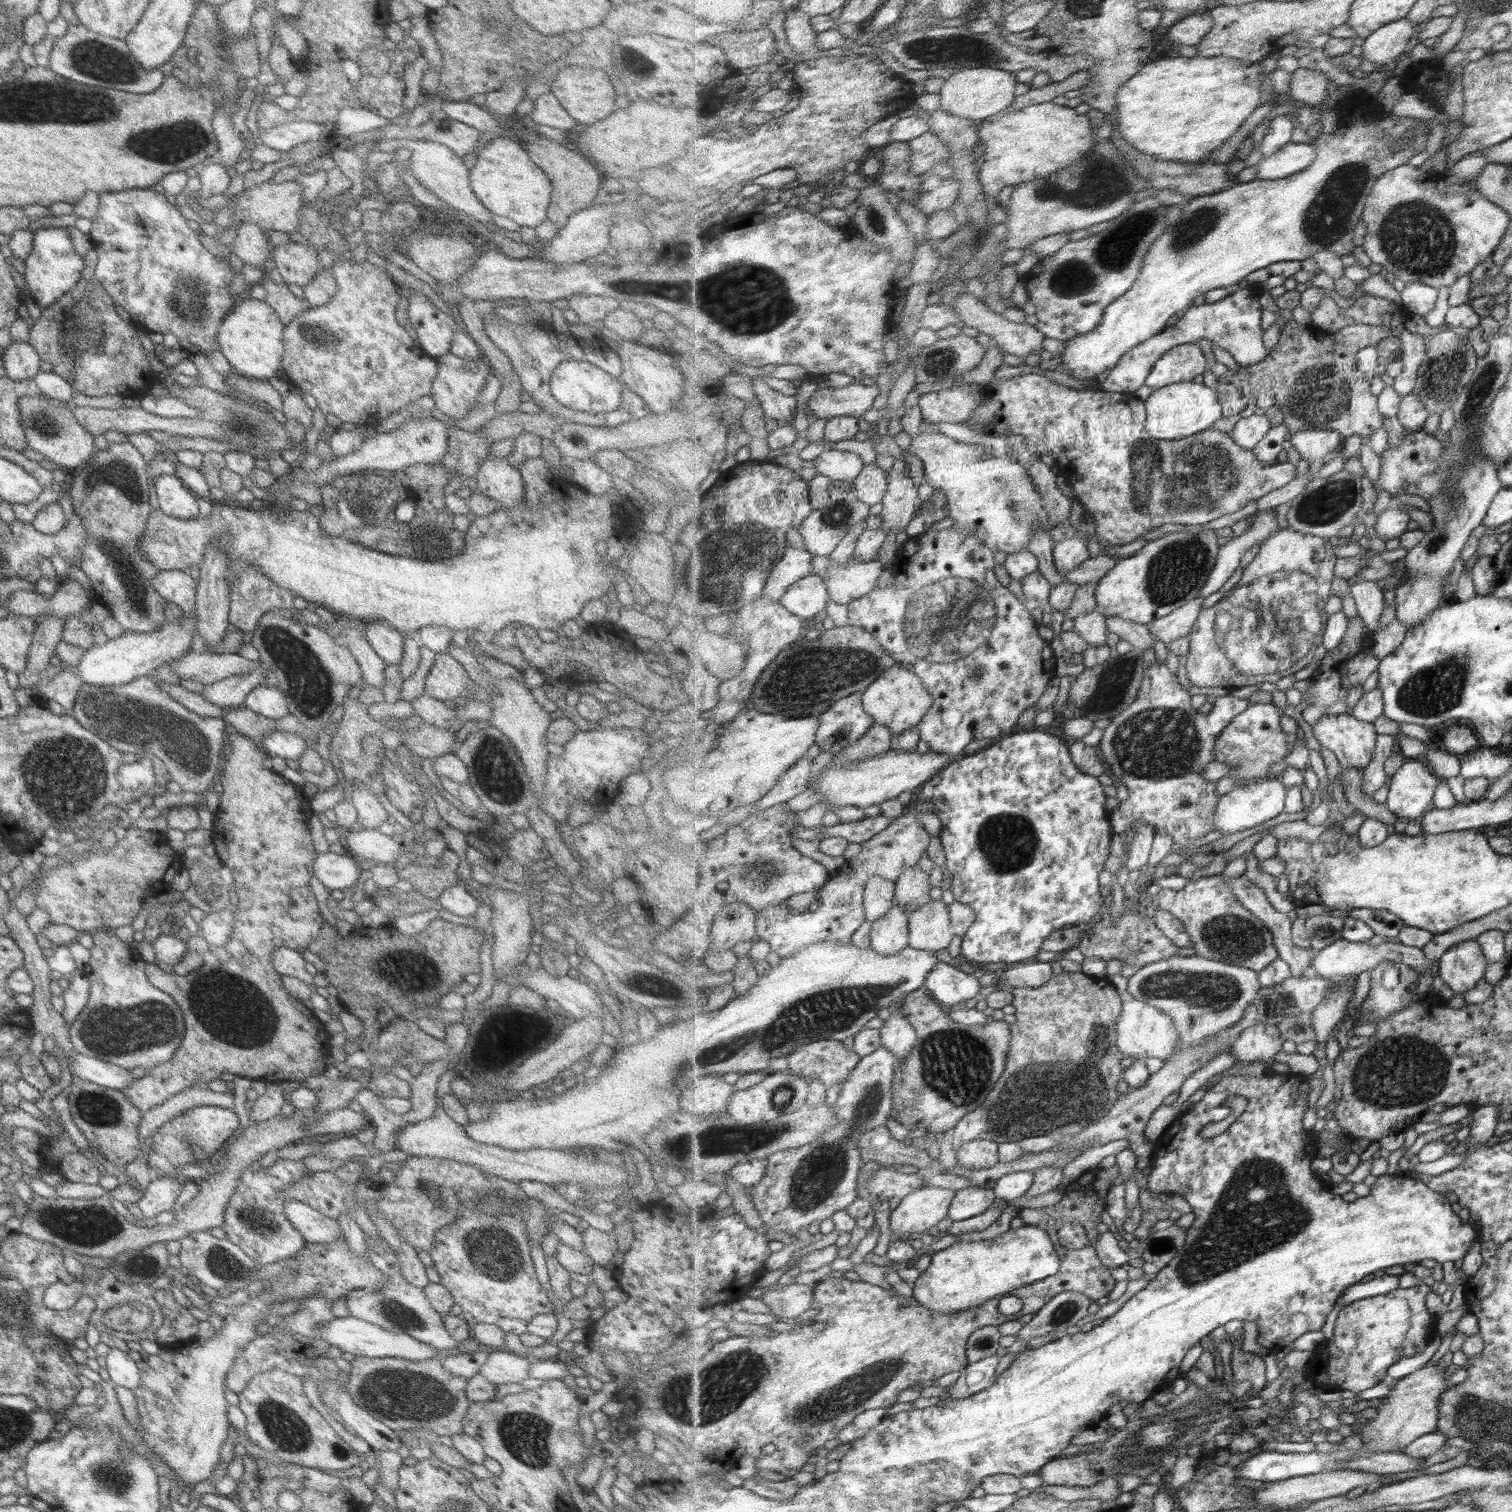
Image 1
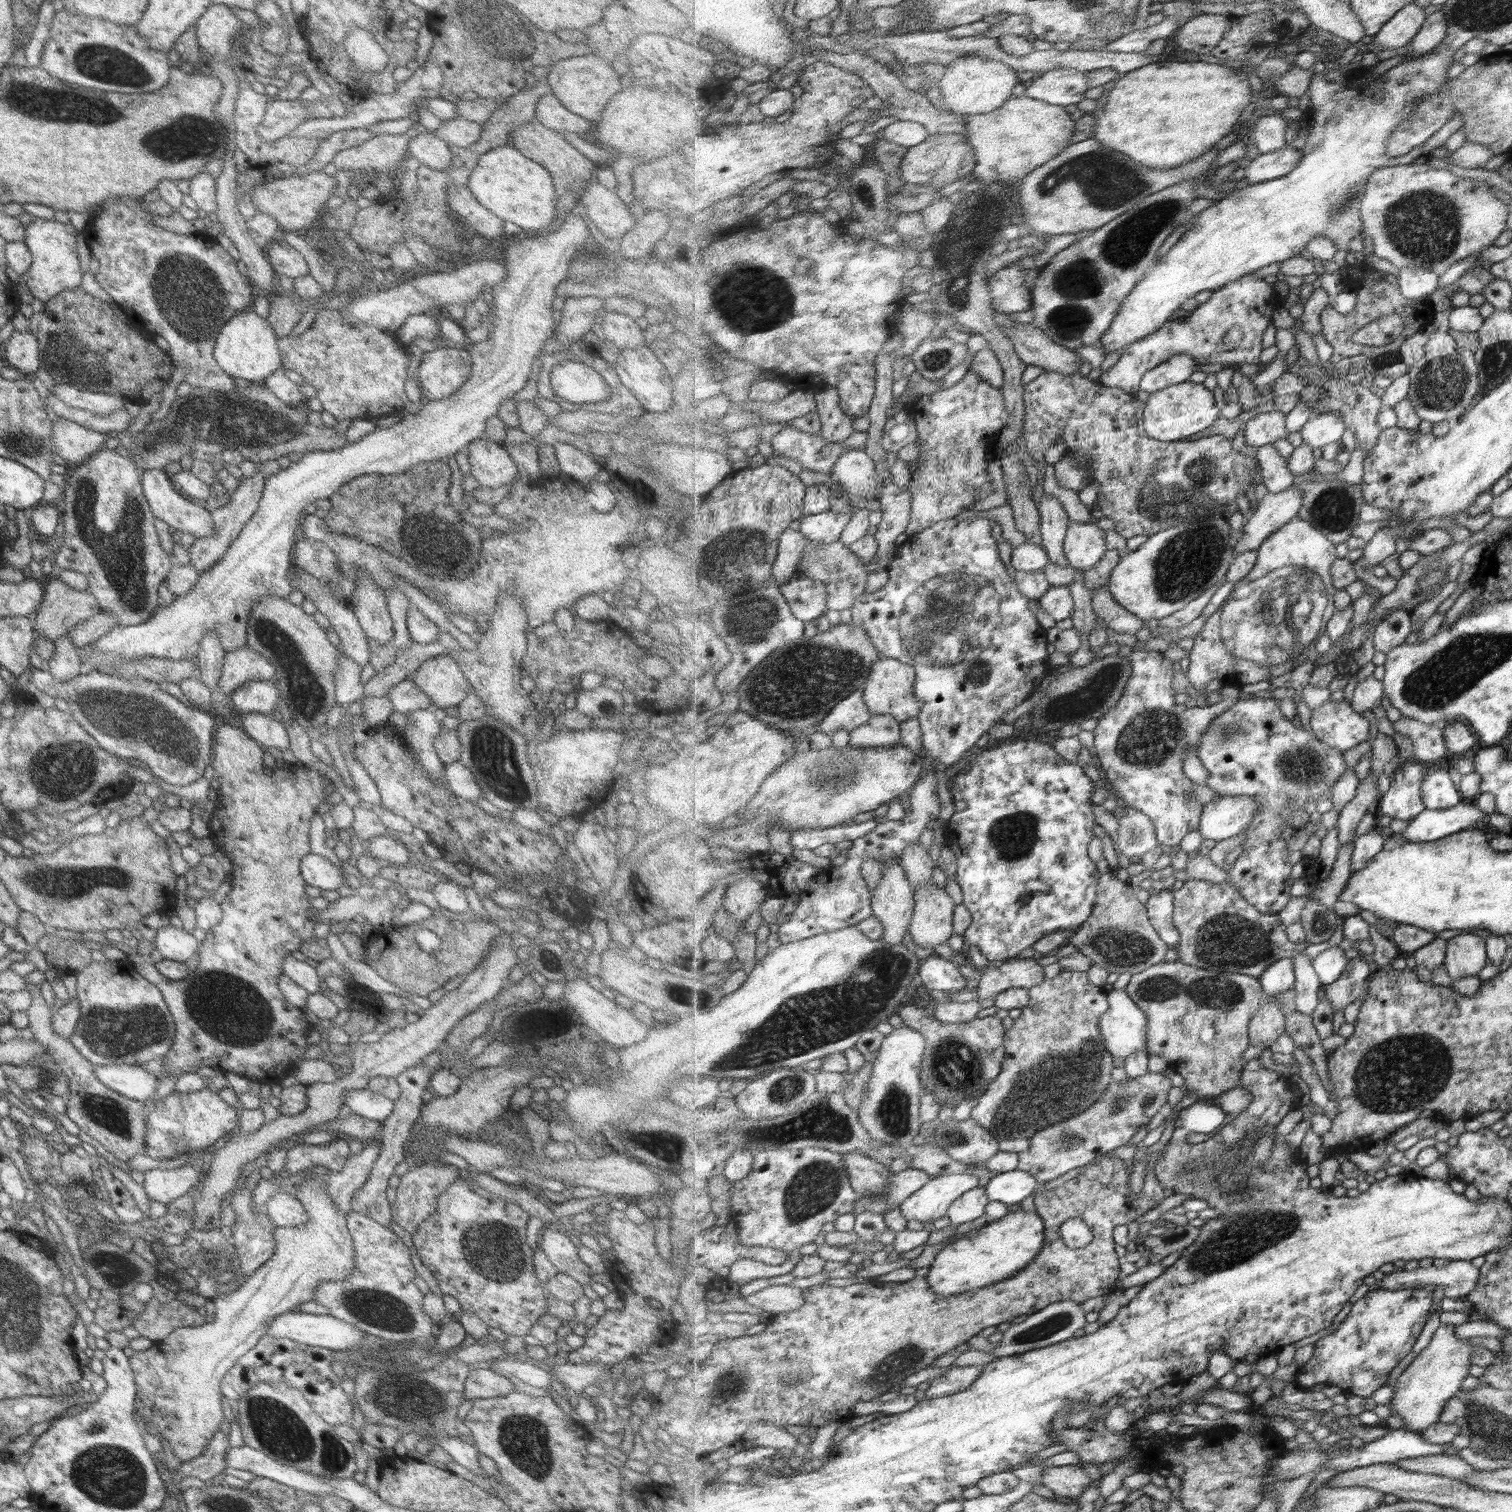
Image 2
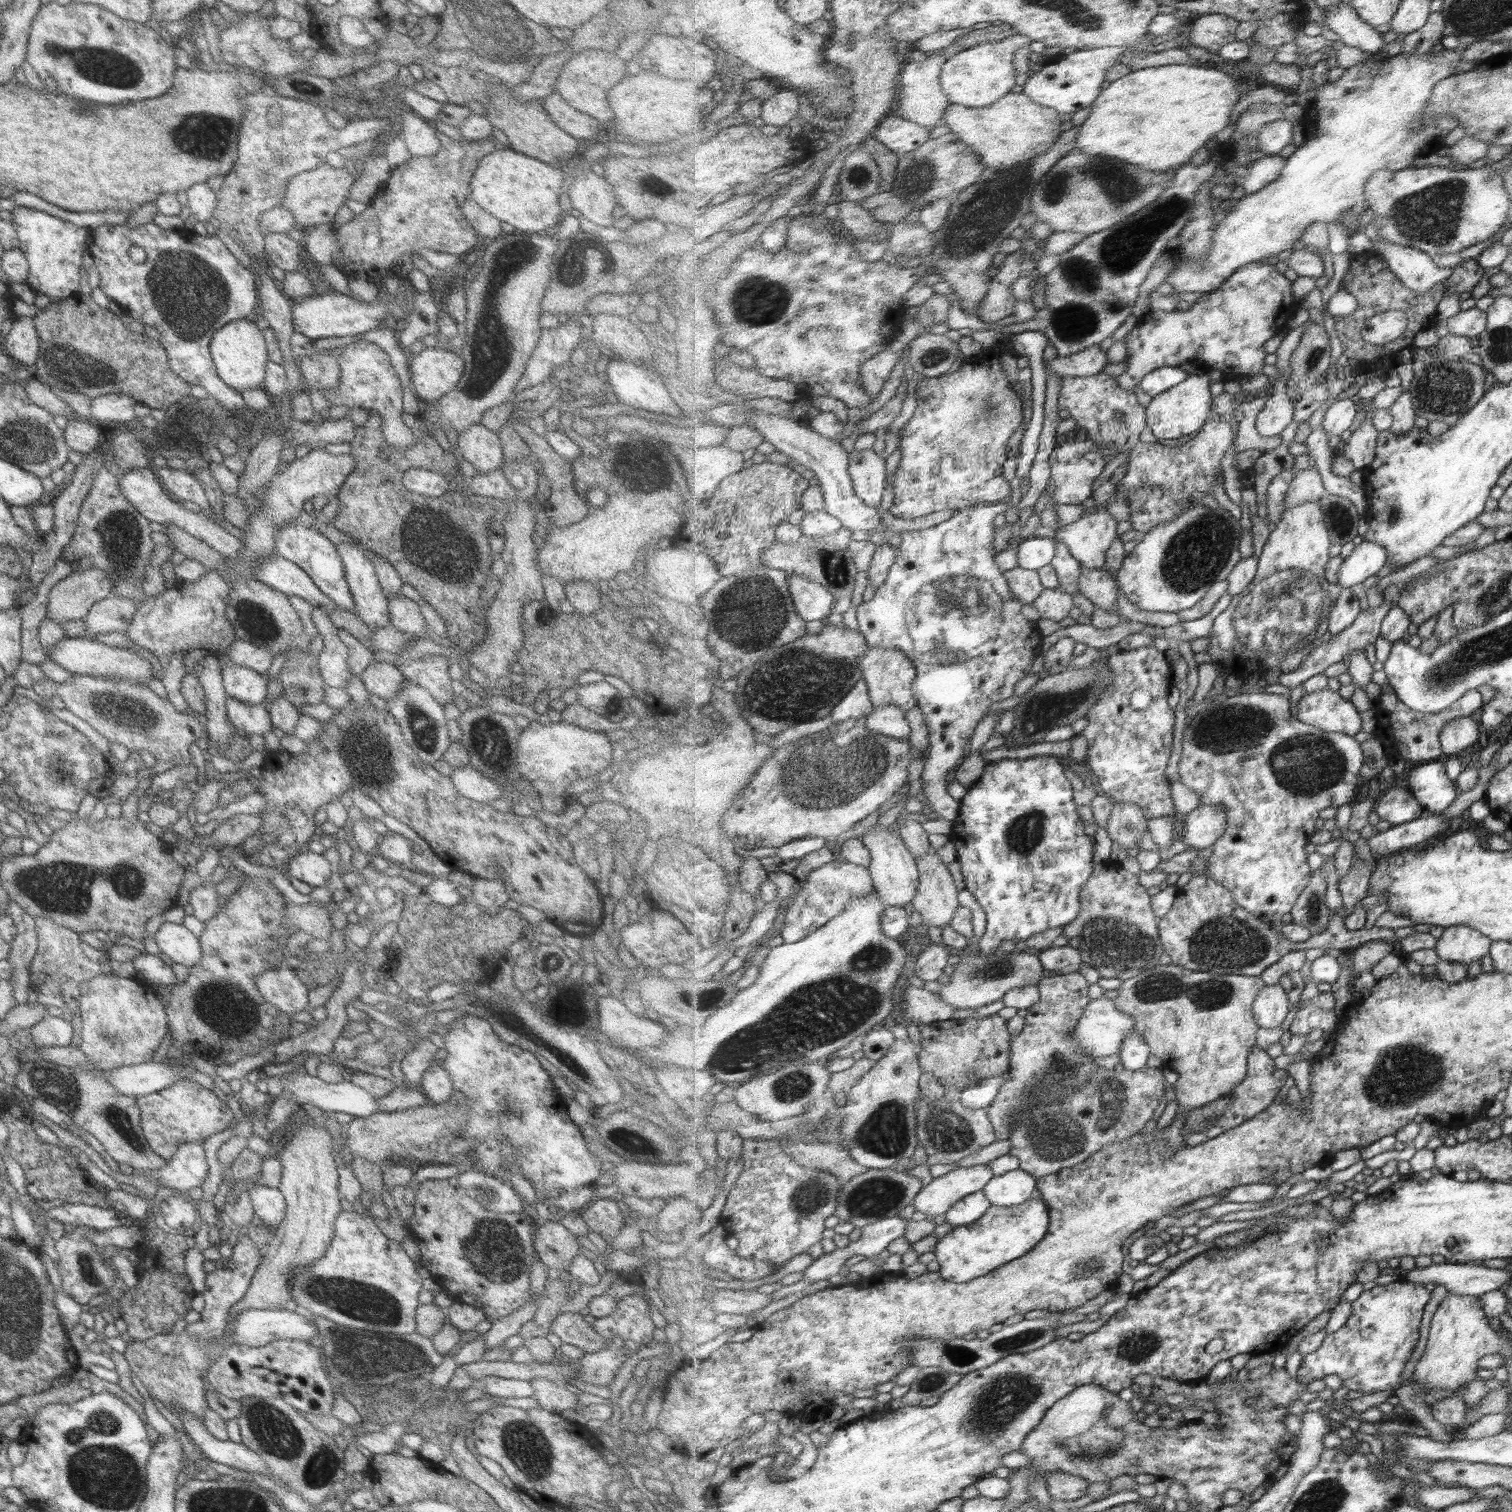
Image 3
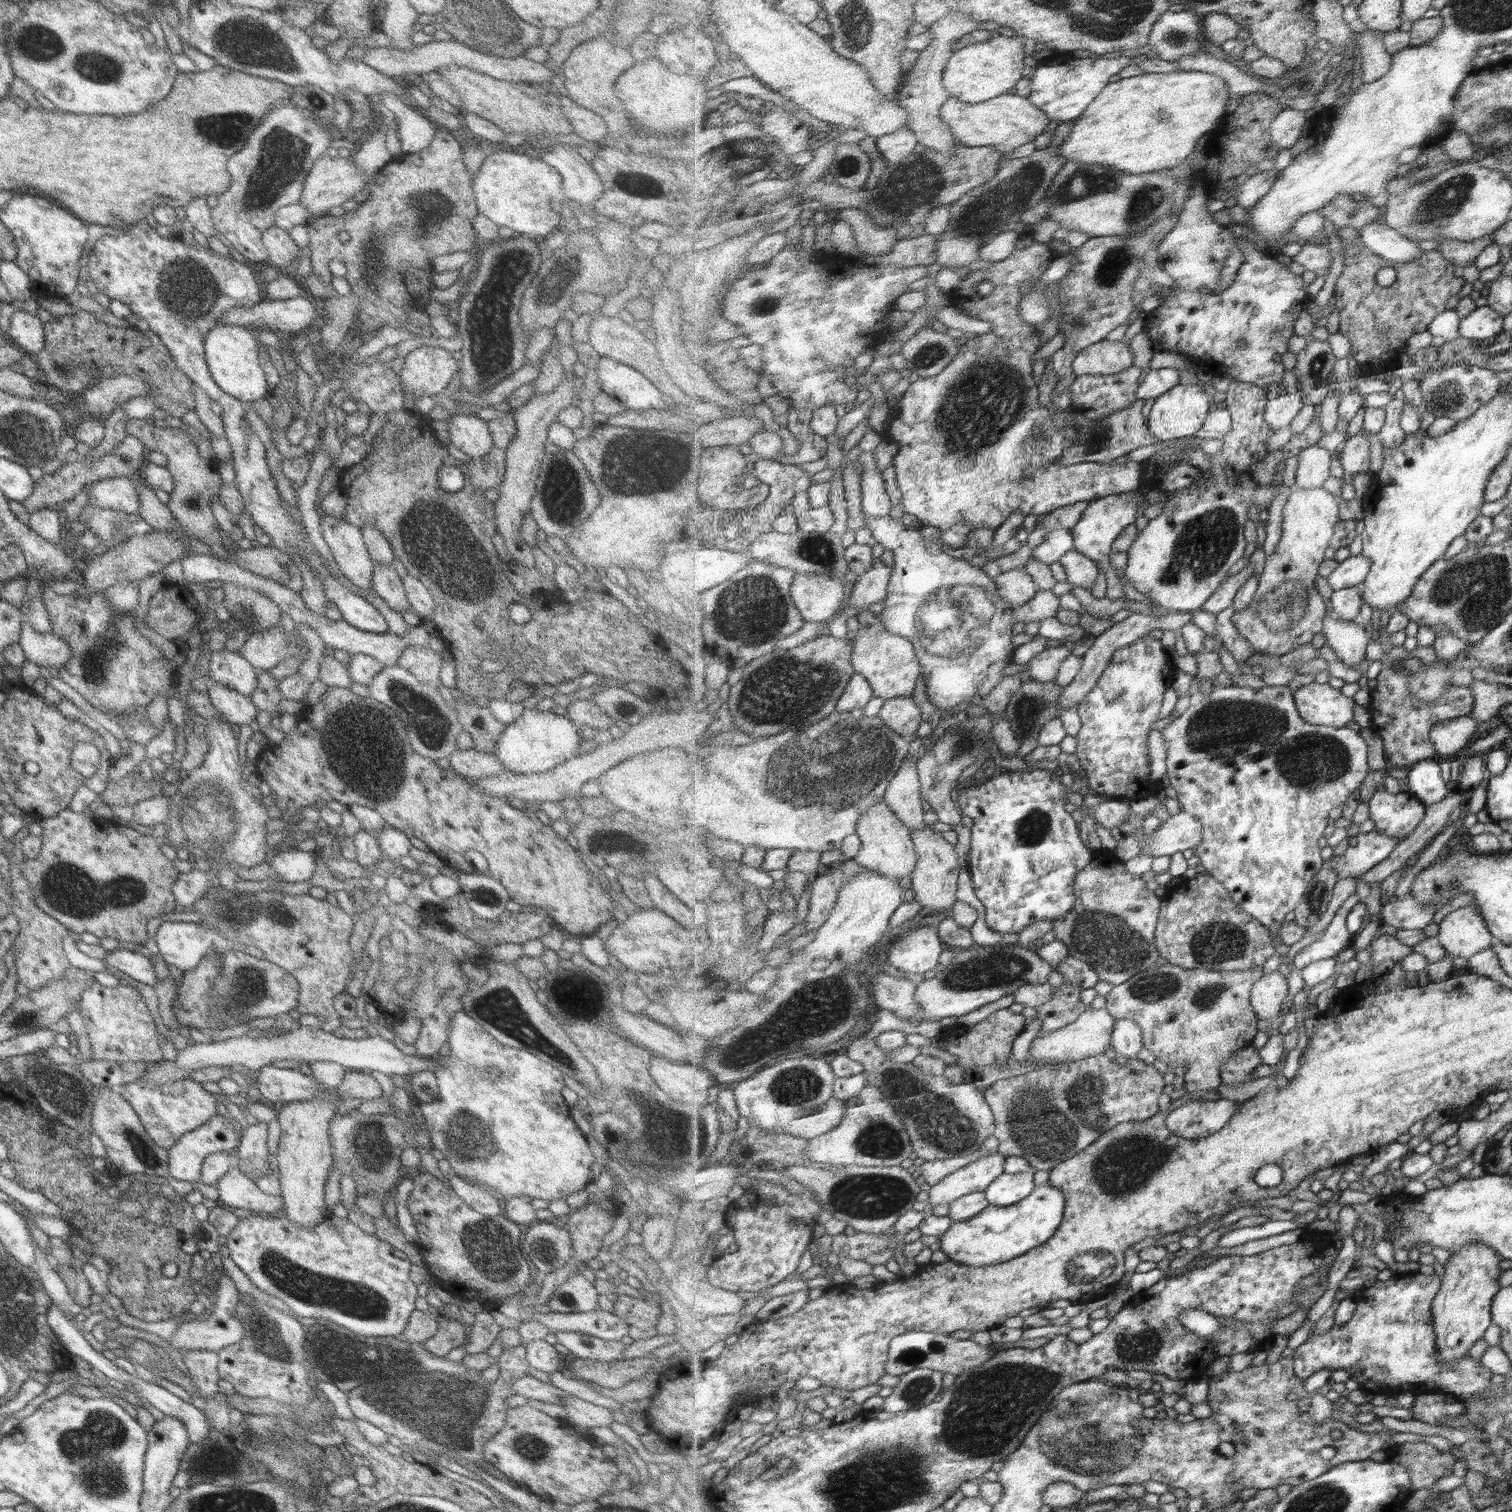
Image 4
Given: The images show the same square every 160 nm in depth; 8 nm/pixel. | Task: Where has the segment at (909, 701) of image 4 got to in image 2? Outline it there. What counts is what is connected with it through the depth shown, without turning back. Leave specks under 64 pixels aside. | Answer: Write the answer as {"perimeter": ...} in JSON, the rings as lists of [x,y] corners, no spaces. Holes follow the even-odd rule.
{"perimeter":[[[873,715],[867,725],[850,731],[848,744],[857,749],[896,746],[901,740],[901,724],[893,715]]]}

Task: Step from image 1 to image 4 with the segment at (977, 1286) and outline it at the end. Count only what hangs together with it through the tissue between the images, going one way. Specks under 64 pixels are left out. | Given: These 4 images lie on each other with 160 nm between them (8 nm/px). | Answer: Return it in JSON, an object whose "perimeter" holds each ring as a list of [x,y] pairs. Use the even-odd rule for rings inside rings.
{"perimeter":[[[1041,1178],[1035,1191],[1015,1205],[990,1205],[969,1221],[954,1221],[947,1234],[940,1238],[940,1250],[951,1261],[962,1262],[967,1266],[989,1266],[1009,1262],[1054,1238],[1062,1226],[1067,1207],[1068,1199],[1065,1199],[1063,1191],[1051,1187],[1051,1183]]]}

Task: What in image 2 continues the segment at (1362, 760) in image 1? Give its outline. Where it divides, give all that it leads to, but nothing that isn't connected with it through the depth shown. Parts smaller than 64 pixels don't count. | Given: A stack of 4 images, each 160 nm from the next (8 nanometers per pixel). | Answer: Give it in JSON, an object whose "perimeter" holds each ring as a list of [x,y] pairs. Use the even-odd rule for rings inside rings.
{"perimeter":[[[1329,700],[1323,707],[1311,710],[1310,725],[1317,739],[1343,753],[1365,742],[1371,728],[1371,722],[1345,700]]]}

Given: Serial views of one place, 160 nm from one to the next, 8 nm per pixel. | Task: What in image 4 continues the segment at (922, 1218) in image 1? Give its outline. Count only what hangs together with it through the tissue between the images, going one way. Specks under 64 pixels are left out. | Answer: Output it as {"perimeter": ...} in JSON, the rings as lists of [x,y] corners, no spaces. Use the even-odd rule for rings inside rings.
{"perimeter":[[[1000,1153],[983,1156],[975,1163],[950,1174],[935,1186],[928,1187],[923,1197],[924,1201],[930,1203],[931,1207],[950,1206],[969,1194],[987,1191],[987,1188],[1005,1173],[1007,1158],[1009,1156]]]}

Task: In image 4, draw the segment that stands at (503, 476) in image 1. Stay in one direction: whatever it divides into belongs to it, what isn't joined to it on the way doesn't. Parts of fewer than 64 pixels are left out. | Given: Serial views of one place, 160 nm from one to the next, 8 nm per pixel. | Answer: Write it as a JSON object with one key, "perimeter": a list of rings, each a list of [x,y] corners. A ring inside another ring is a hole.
{"perimeter":[[[448,415],[444,419],[450,444],[471,460],[479,460],[490,452],[492,438],[486,422],[473,415]]]}

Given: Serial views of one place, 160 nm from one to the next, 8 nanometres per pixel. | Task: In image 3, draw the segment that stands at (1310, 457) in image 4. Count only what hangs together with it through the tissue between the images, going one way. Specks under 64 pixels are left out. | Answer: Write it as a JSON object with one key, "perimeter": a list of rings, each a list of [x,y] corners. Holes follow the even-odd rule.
{"perimeter":[[[1311,463],[1307,469],[1296,472],[1290,490],[1287,491],[1284,506],[1289,509],[1308,502],[1318,502],[1325,493],[1327,491],[1323,483],[1323,476],[1318,467]]]}

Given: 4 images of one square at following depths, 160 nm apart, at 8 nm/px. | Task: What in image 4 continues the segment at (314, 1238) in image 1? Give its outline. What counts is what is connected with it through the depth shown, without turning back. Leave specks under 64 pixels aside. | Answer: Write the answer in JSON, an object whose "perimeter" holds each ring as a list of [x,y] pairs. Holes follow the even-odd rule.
{"perimeter":[[[231,1166],[215,1183],[217,1201],[239,1213],[278,1215],[282,1211],[280,1196],[260,1192],[253,1181]]]}

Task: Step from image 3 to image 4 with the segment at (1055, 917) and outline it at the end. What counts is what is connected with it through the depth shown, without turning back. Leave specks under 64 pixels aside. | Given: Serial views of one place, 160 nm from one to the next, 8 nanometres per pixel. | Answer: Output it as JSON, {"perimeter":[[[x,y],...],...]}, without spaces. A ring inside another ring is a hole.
{"perimeter":[[[1037,768],[1016,771],[1007,770],[1005,773],[996,773],[991,779],[981,778],[977,784],[960,790],[958,794],[958,804],[961,807],[962,814],[975,821],[972,826],[973,836],[970,850],[969,874],[974,883],[973,888],[976,896],[986,908],[986,923],[995,930],[995,932],[1000,932],[1001,934],[1011,934],[1014,932],[1018,934],[1040,920],[1059,920],[1076,907],[1076,890],[1074,887],[1076,878],[1078,878],[1078,874],[1094,860],[1096,851],[1085,844],[1085,840],[1081,838],[1081,832],[1079,832],[1079,825],[1073,820],[1073,816],[1065,810],[1069,799],[1066,788],[1064,787],[1064,782],[1061,780],[1061,769],[1047,770]]]}

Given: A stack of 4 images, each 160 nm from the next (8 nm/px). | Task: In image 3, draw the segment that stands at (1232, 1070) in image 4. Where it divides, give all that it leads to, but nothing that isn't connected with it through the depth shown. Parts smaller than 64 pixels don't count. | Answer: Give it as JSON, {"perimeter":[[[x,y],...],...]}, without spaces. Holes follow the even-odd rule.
{"perimeter":[[[1257,1045],[1251,1049],[1248,1066],[1248,1075],[1245,1077],[1245,1080],[1229,1094],[1229,1097],[1234,1098],[1233,1104],[1226,1108],[1214,1122],[1209,1123],[1211,1126],[1207,1126],[1205,1131],[1189,1133],[1186,1138],[1189,1146],[1199,1146],[1212,1138],[1217,1138],[1220,1134],[1241,1126],[1250,1118],[1255,1118],[1274,1104],[1278,1098],[1277,1096],[1279,1096],[1279,1092],[1281,1092],[1281,1088],[1285,1086],[1290,1072],[1277,1067],[1275,1059],[1262,1048],[1258,1048]]]}

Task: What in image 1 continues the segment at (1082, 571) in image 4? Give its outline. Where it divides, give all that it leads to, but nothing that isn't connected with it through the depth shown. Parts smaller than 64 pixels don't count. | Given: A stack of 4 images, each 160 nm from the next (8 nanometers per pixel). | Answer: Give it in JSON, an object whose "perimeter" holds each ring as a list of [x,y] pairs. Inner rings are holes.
{"perimeter":[[[1107,616],[1106,621],[1108,630],[1129,642],[1134,652],[1149,650],[1155,646],[1155,641],[1158,640],[1154,634],[1151,634],[1148,625],[1129,622],[1118,616]]]}

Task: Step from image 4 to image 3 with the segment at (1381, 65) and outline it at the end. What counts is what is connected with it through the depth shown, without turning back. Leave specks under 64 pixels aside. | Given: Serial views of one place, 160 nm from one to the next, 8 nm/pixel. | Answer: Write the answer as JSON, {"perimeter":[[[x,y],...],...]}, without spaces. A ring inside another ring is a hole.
{"perimeter":[[[1341,2],[1331,12],[1324,12],[1324,24],[1335,32],[1345,45],[1360,48],[1369,54],[1375,54],[1383,48],[1383,33],[1365,22],[1355,8]]]}

